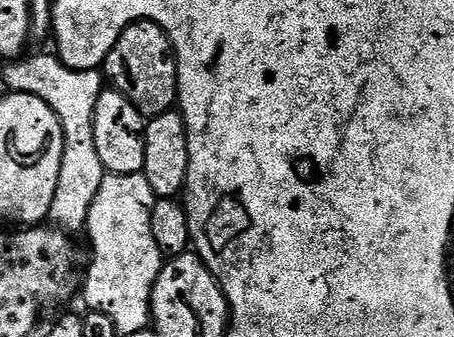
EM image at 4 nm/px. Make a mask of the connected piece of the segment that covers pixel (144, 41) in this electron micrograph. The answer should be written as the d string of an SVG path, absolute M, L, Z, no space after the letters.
M137 20L123 30L119 42L115 42L111 54L107 54L103 72L108 83L110 80L113 83L110 85L122 92L146 118L172 112L178 103L177 54L165 29L160 28L154 20Z

